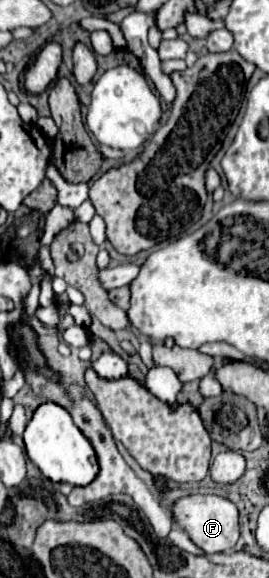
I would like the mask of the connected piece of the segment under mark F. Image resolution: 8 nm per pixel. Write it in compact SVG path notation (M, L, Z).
M187 495L173 503L173 521L187 531L189 539L205 553L231 551L239 539L239 511L237 507L219 495Z

